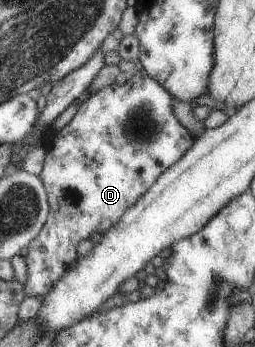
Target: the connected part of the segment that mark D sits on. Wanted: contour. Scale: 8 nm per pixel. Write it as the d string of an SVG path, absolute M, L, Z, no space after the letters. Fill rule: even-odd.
M145 70L129 76L123 85L105 86L79 106L74 117L57 131L54 144L46 151L40 174L48 193L49 213L37 237L23 253L29 275L24 290L29 296L44 295L78 259L77 246L93 233L105 233L119 223L121 216L155 183L155 180L193 145L195 136L173 114L173 96Z

